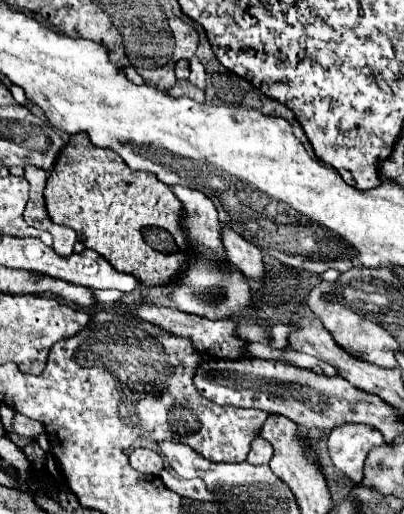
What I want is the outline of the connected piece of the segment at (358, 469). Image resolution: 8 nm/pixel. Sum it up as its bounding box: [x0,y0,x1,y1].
[327,424,383,484]

